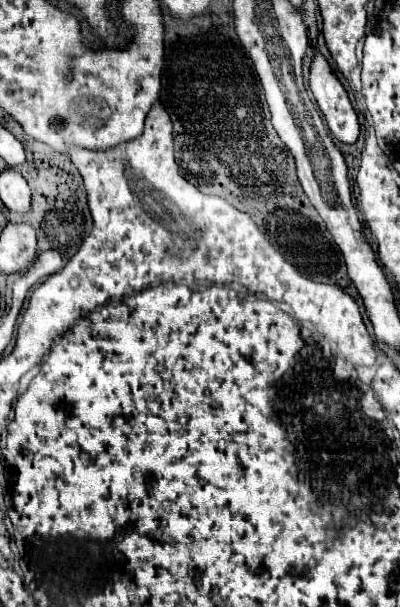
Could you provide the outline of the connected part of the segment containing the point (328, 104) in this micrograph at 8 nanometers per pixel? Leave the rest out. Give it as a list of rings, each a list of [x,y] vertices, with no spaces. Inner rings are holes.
[[[315,51],[315,57],[309,67],[309,89],[333,137],[341,143],[355,143],[359,137],[357,113],[349,101],[345,87],[319,51]]]

